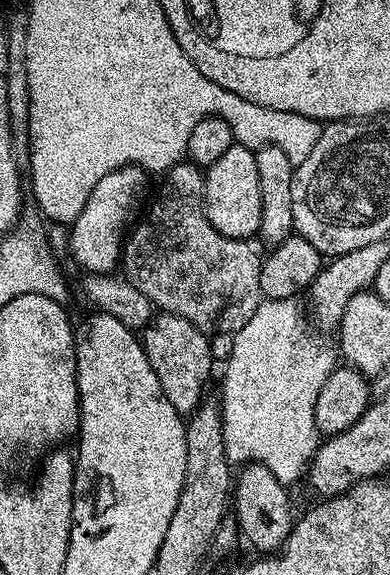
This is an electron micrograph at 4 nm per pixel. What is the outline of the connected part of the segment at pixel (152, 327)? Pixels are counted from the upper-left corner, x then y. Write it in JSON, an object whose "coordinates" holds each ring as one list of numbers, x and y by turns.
{"coordinates":[[160,313,153,318,152,322,142,331,142,342,144,352,154,369,158,373,158,385,162,385,162,391,166,393,166,399,181,417,187,417,200,406,205,398,204,386,208,383,208,378,212,375,212,347,208,344,209,336,200,331,190,321,186,321,177,315]]}

